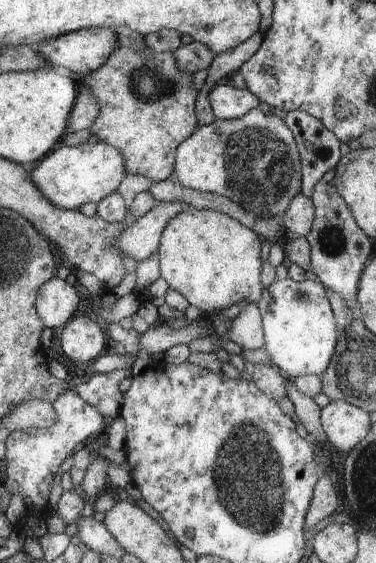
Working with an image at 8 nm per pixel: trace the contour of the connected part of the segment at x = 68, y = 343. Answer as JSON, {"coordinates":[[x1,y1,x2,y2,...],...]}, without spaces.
{"coordinates":[[86,316,72,317,60,334,62,352,73,362,84,364,104,354,109,346,105,328]]}

